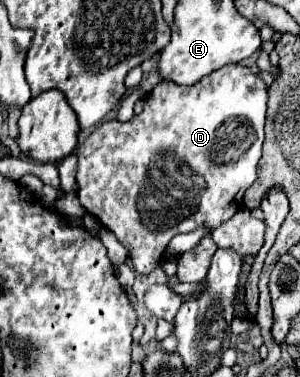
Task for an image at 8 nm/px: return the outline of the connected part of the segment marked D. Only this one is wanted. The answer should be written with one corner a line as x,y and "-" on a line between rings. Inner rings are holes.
226,65
218,71
214,71
212,75
204,77
200,83
192,85
192,87
184,87
184,85
174,85
168,81
160,81
146,97
144,101
144,111
140,115
134,115
130,121
122,123
118,119
112,121
104,121
102,125
98,125
90,137
76,149
78,155
78,173
76,173
76,181
78,181
78,199
84,205
84,209
88,213
92,213
94,217
98,217
102,221
102,225
106,229
110,229
118,241
122,245
128,247
130,251
130,261
134,265
134,269
138,273
152,273
158,263
162,261
162,253
166,251
168,241
178,235
178,233
190,233
202,225
208,225
210,229
226,223
240,207
242,207
242,195
244,191
258,179
258,163
262,159
262,143
264,143
264,117
266,117
266,103
268,103
268,85
264,83
264,79
260,75
254,75
248,67
244,65
-
162,157
162,177
152,177
152,167
156,167
156,159
-
182,163
188,165
190,173
182,173

